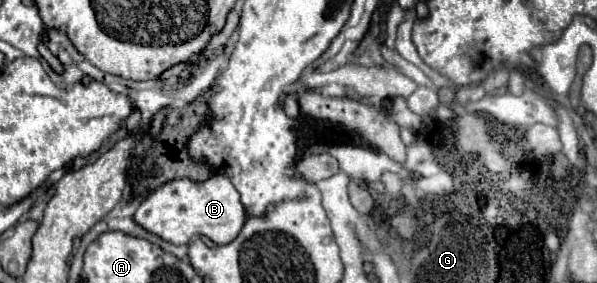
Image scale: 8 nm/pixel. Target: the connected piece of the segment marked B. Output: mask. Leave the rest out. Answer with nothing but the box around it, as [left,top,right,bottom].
[134,173,246,245]

